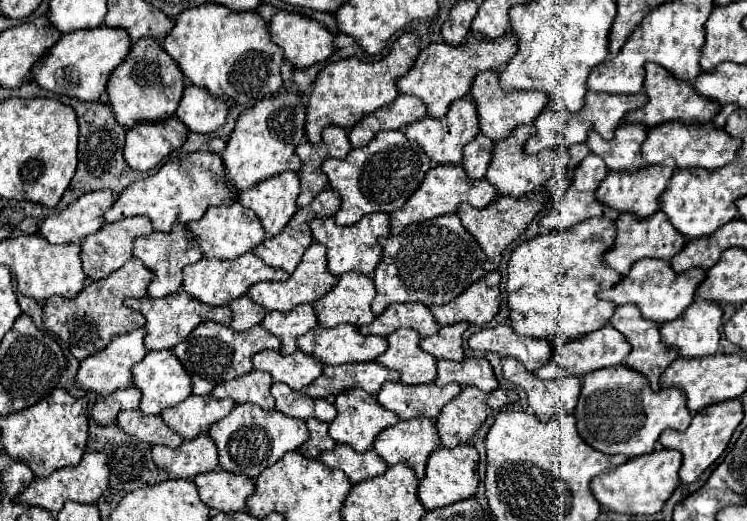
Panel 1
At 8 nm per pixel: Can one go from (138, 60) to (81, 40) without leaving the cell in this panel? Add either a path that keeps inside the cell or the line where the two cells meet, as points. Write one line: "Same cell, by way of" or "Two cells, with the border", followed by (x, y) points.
Two cells, with the border (105, 97), (111, 73), (125, 62), (125, 59), (131, 52), (132, 44)

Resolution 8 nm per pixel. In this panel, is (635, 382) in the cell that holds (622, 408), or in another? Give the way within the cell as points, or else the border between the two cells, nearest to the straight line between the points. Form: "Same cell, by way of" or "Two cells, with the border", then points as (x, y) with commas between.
Same cell, by way of (631, 397)

